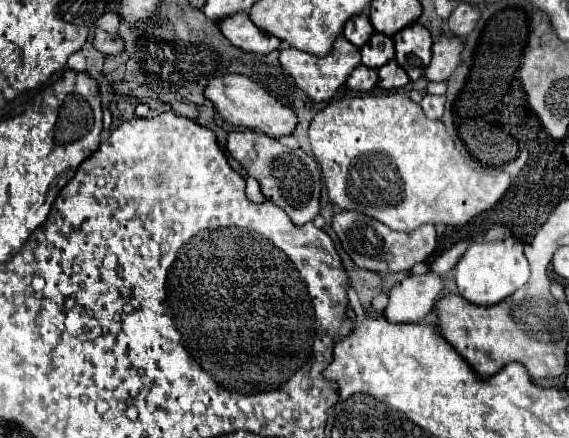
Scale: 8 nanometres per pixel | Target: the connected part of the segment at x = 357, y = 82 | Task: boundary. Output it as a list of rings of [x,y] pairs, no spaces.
[[[358,65],[352,75],[348,77],[346,85],[354,91],[370,91],[378,81],[378,69],[370,69],[370,67],[364,67],[364,65]]]

